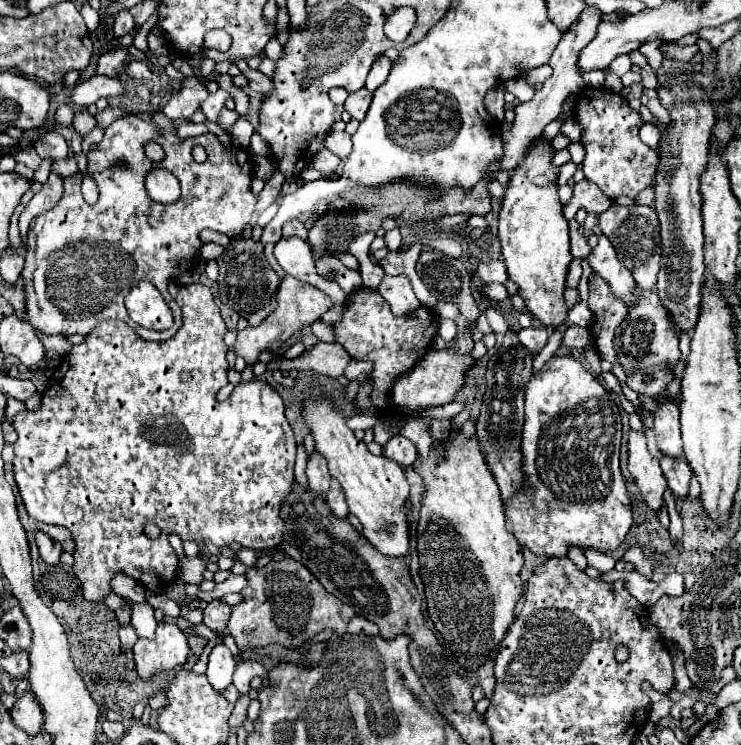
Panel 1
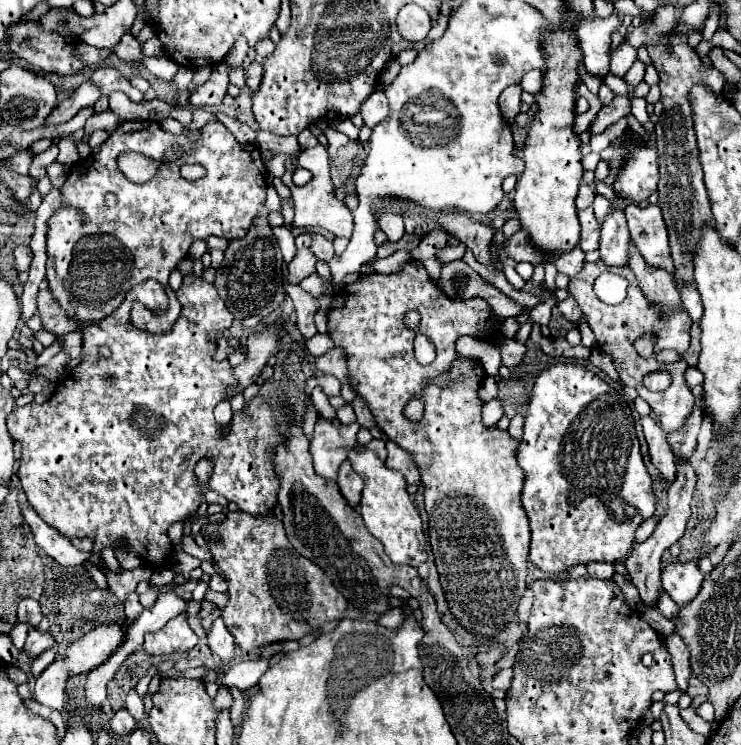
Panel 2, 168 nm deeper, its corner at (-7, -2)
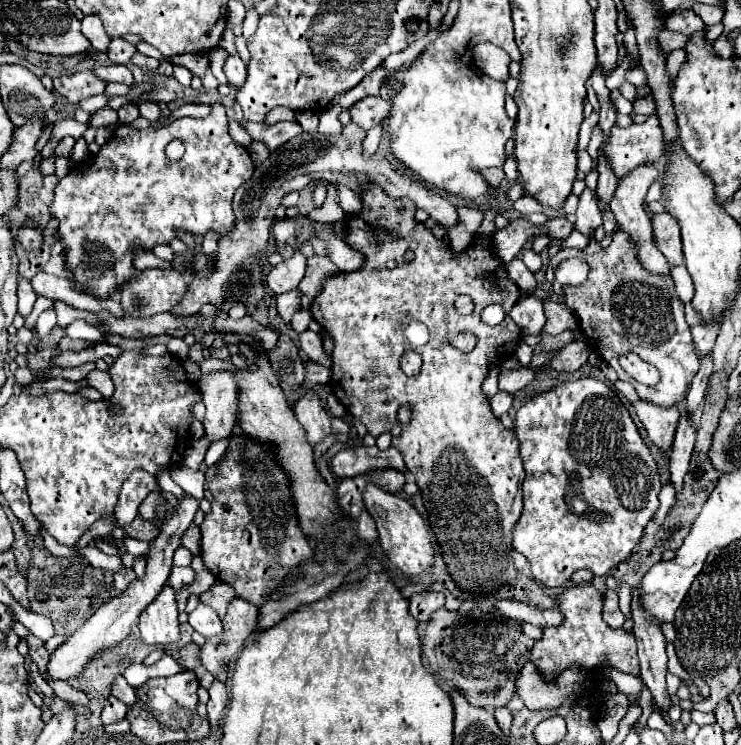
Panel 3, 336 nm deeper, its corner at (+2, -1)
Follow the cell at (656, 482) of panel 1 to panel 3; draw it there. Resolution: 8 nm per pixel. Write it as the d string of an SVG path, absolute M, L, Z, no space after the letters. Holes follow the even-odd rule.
M635 401L633 403L641 423L647 429L649 441L655 443L659 449L667 451L671 449L673 437L675 437L675 427L679 423L679 407L673 405L673 409L663 409L659 405L651 405L649 401Z

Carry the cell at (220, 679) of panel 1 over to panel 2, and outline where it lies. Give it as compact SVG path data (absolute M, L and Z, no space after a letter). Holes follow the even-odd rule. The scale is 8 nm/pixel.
M216 618L212 624L212 630L208 632L208 646L214 654L220 656L222 662L230 662L236 654L236 646L234 646L234 638L232 634L226 630L222 618Z

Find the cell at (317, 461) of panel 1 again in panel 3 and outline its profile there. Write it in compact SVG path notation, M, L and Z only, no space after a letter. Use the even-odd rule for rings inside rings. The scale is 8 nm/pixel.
M311 391L305 397L301 397L295 403L293 411L295 411L297 421L303 425L305 433L307 433L309 445L321 443L331 433L331 419L329 419L325 407L321 405L321 397L317 393Z

